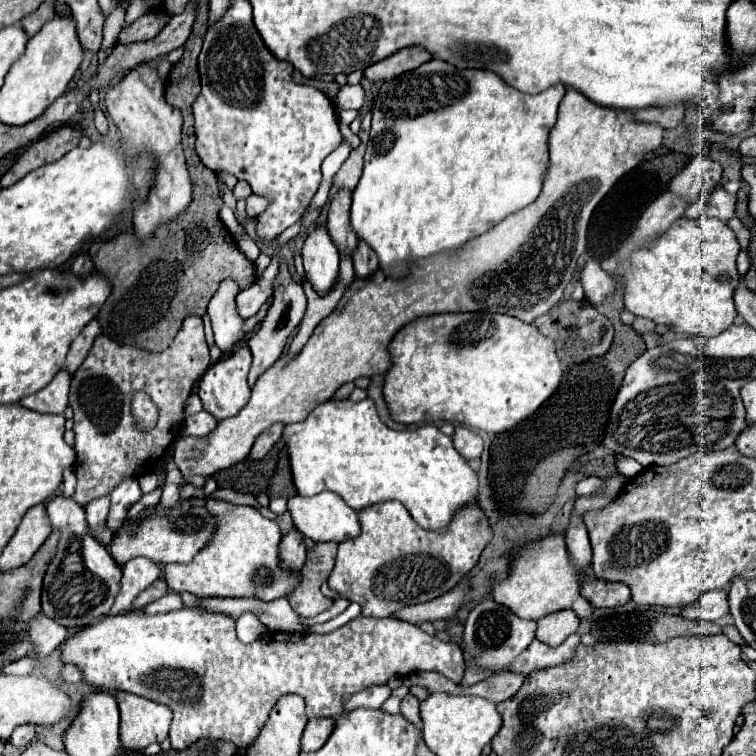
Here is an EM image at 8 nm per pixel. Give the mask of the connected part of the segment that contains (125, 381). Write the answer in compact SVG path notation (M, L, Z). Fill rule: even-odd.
M194 315L182 323L182 329L176 333L170 347L162 353L146 353L134 347L120 347L118 343L114 343L112 339L106 339L104 335L100 335L94 341L88 357L74 373L72 385L70 385L70 405L74 409L74 433L76 433L74 473L78 479L72 499L80 507L86 507L94 499L106 497L114 487L118 487L118 483L138 477L146 469L148 461L154 461L164 453L164 449L174 439L174 433L172 433L174 417L184 417L186 399L190 397L194 383L200 381L200 377L206 373L208 367L210 367L210 355L208 355L208 345L204 339L202 319ZM130 391L148 393L160 409L158 425L148 433L140 433L138 429L134 429L134 421L130 415Z

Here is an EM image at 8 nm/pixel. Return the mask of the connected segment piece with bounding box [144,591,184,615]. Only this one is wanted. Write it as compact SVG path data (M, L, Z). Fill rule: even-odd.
M170 591L162 599L146 605L144 607L144 613L146 615L158 615L158 613L170 613L170 611L176 611L176 609L182 609L182 607L184 607L182 597L178 593L174 593L174 591Z

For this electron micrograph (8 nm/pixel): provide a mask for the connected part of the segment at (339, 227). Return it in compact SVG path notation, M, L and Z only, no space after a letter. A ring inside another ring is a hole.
M338 191L330 203L328 223L326 223L332 243L338 247L340 255L348 257L354 253L358 245L358 237L350 227L350 203L352 203L350 191Z

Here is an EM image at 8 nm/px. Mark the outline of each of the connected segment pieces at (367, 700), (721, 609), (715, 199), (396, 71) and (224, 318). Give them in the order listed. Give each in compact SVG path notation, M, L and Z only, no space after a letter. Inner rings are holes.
M382 685L382 687L370 687L366 691L360 691L360 693L354 693L346 699L344 703L344 711L354 711L354 709L360 709L360 707L366 707L366 709L380 709L382 703L390 697L390 687L388 685Z
M710 591L700 595L696 603L682 609L682 617L694 621L720 621L728 615L728 593L726 591Z
M718 187L710 199L706 201L704 207L704 215L708 217L716 217L720 221L728 221L734 215L734 205L736 205L736 197L726 193L722 187Z
M414 45L414 47L404 47L392 55L388 55L386 59L370 65L364 75L370 81L388 81L394 79L406 71L412 71L416 67L420 67L422 63L428 63L432 59L430 51L426 47Z
M226 279L208 303L208 317L212 323L214 339L222 353L232 353L244 339L244 319L236 311L236 295L238 285Z

